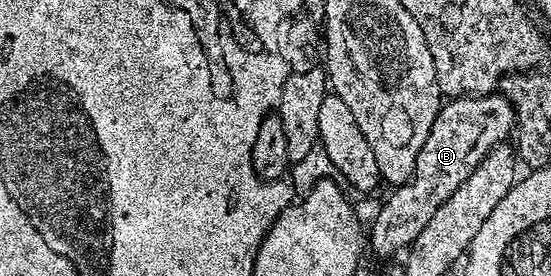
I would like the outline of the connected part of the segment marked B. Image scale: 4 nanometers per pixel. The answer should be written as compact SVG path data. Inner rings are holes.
M475 94L462 96L442 105L431 125L430 135L419 149L415 160L413 175L403 184L398 185L393 195L382 204L373 218L373 230L368 231L367 238L373 246L389 258L392 254L404 251L413 245L414 240L431 224L431 216L453 195L465 180L477 168L481 161L489 155L496 146L502 145L505 138L514 133L517 125L517 113L512 103L504 94Z

